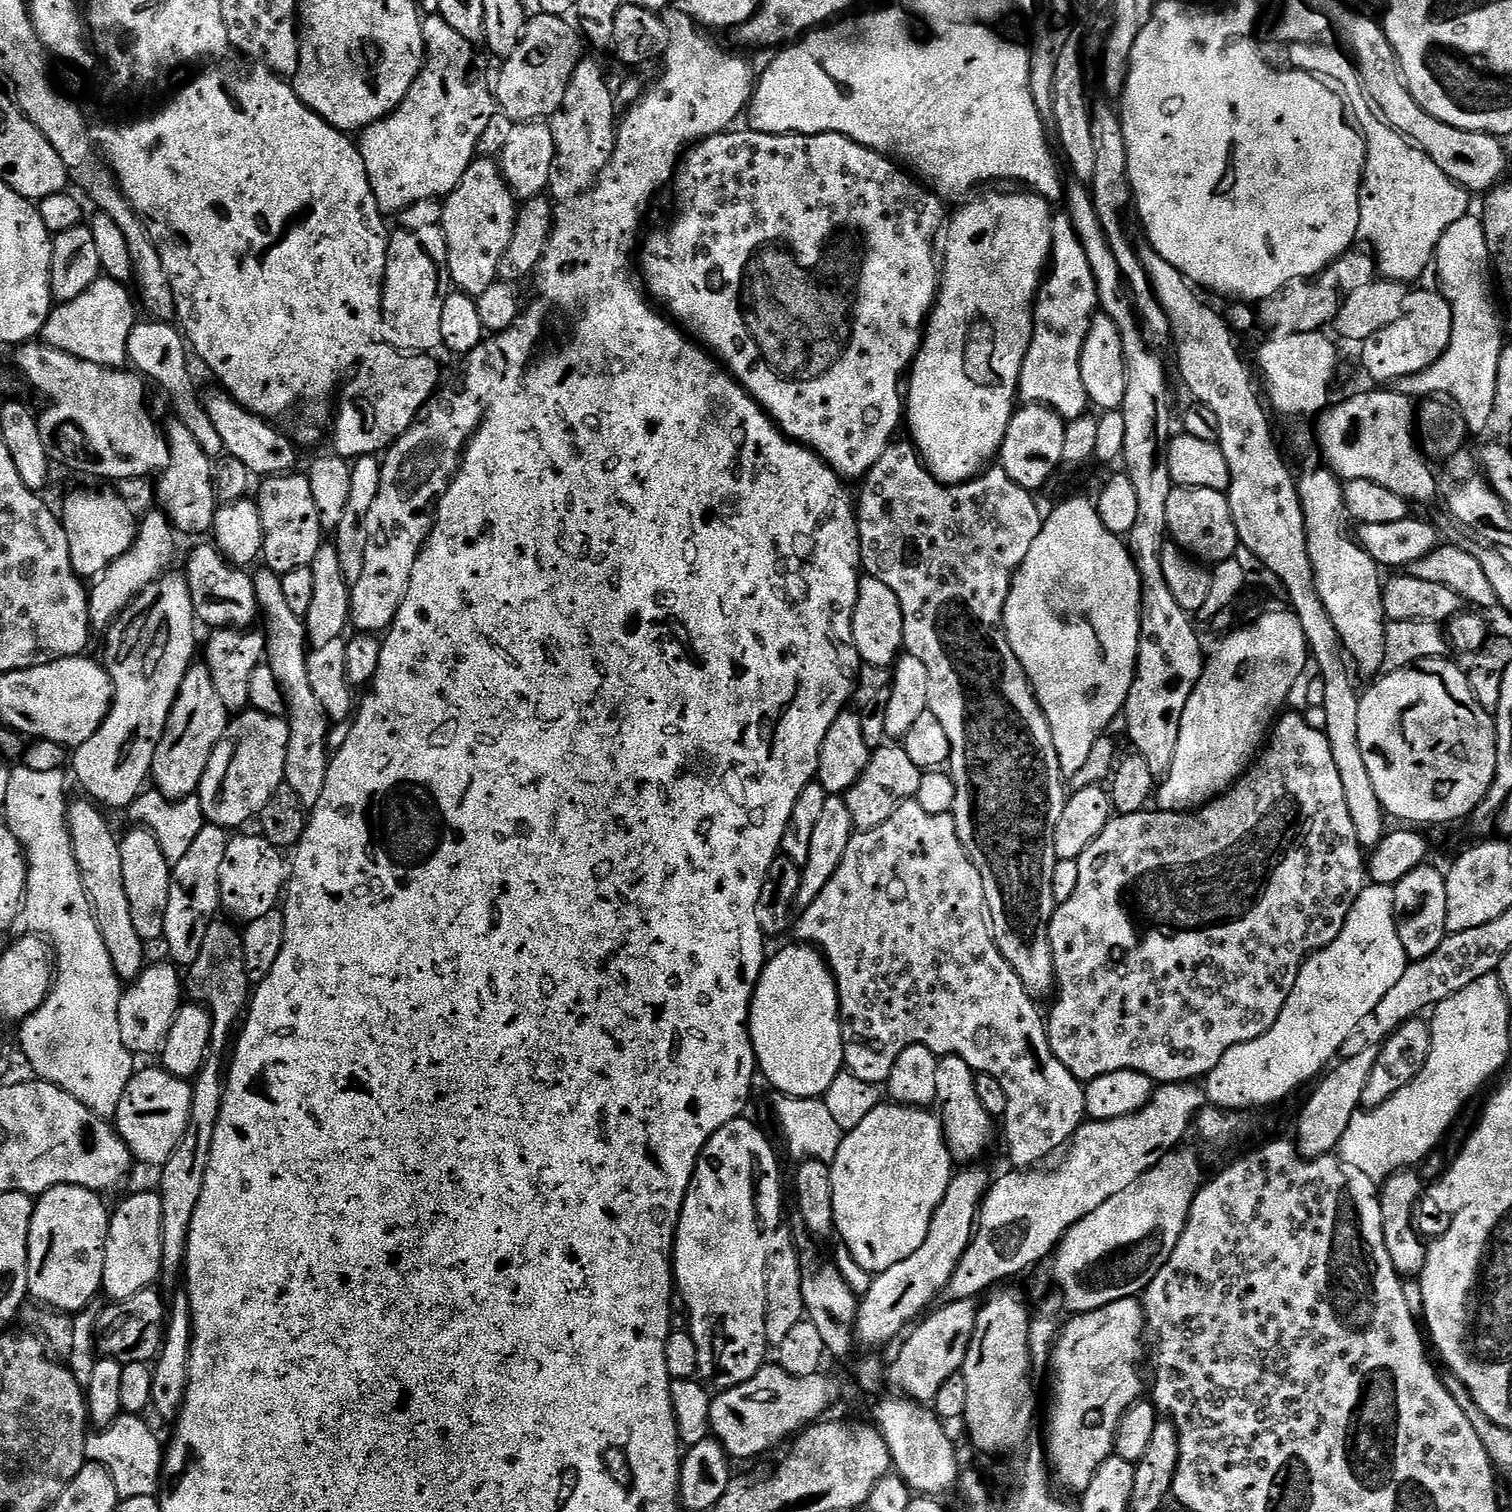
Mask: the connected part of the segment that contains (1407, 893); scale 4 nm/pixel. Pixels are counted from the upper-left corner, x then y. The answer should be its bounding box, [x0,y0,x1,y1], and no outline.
[1394,862,1450,961]

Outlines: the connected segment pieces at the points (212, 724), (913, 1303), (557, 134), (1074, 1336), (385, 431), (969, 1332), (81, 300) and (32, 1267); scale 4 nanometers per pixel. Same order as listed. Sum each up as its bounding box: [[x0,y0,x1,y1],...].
[[150,662,229,801],[854,1166,990,1344],[548,58,618,202],[1046,1299,1146,1494],[332,342,441,458],[887,1299,978,1402],[39,275,138,368],[28,1186,110,1314]]

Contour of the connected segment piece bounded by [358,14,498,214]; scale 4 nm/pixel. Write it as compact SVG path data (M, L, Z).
M439 14L423 17L422 34L424 35L424 65L420 67L420 73L416 75L416 80L410 86L406 98L389 116L383 116L378 122L374 122L370 127L363 129L358 136L358 147L362 154L362 162L366 162L366 174L370 178L374 198L378 202L380 211L385 214L391 214L391 212L392 214L398 214L406 206L414 206L414 202L447 198L458 186L458 182L462 182L462 174L466 174L466 170L472 165L472 161L477 159L476 144L480 141L482 130L486 130L486 126L490 126L490 118L498 110L490 76L488 80L487 74L480 69L480 56L476 53L478 51L477 45L471 44L466 38L462 38L462 34L458 34L458 30L454 30L454 26L450 26L450 22L443 20Z

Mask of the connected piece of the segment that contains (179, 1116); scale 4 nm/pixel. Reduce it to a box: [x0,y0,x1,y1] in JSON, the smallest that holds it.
[114,1067,192,1166]

